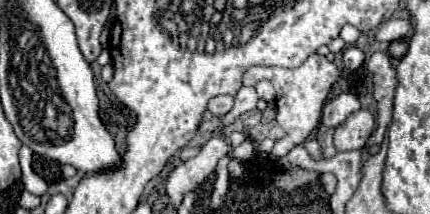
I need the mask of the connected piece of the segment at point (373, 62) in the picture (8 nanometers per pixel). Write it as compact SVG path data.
M373 52L371 58L365 62L365 66L369 74L373 76L373 98L377 102L377 112L379 112L377 120L381 120L379 128L367 142L367 146L371 146L371 144L381 144L383 132L387 130L391 122L393 94L397 88L397 70L391 56L387 56L385 52Z

